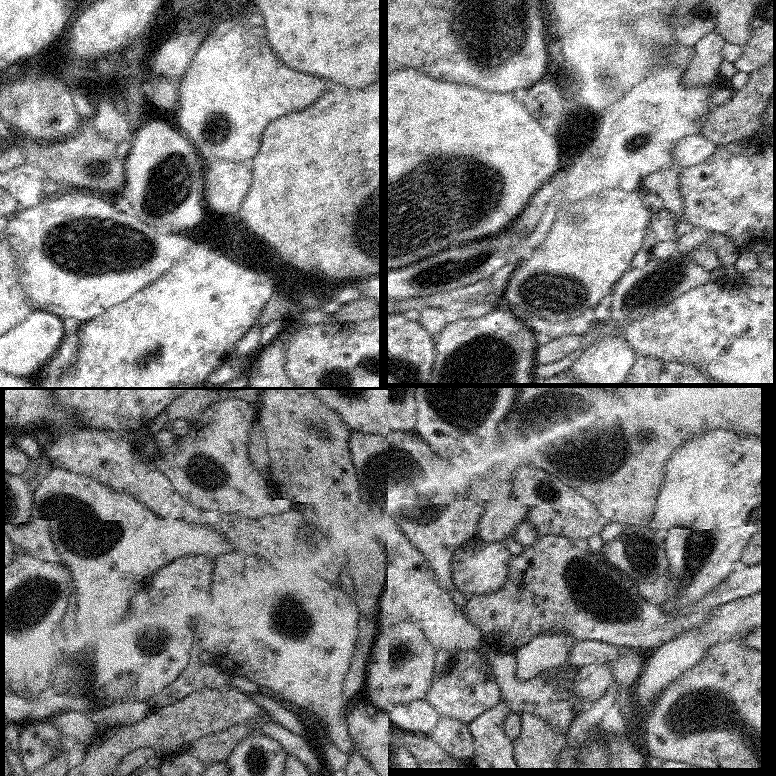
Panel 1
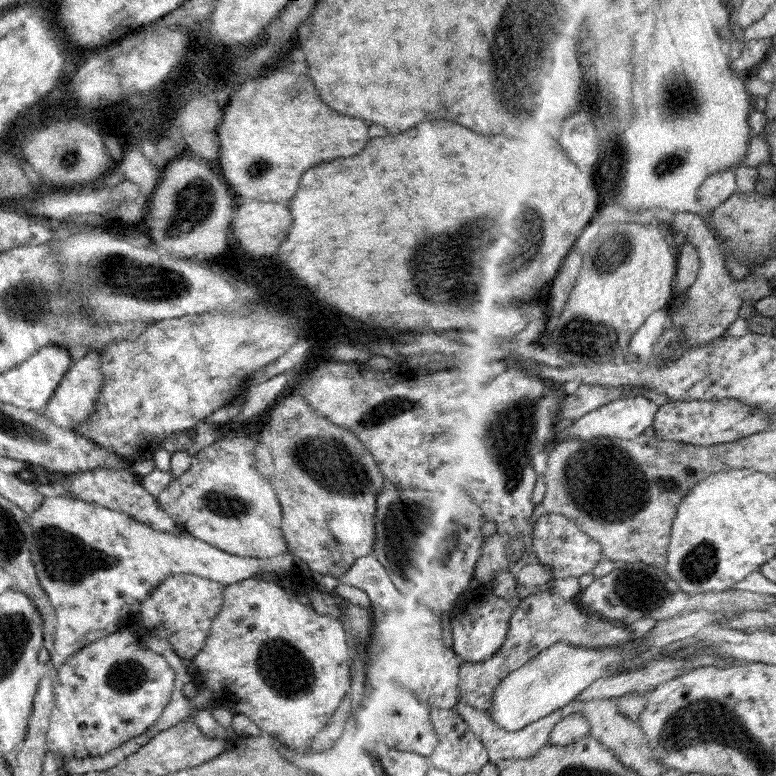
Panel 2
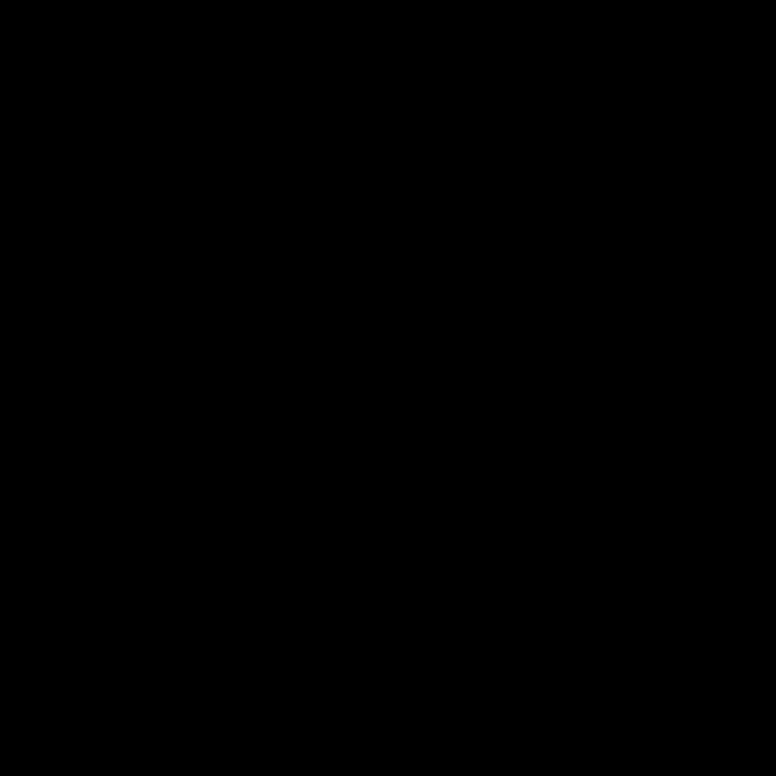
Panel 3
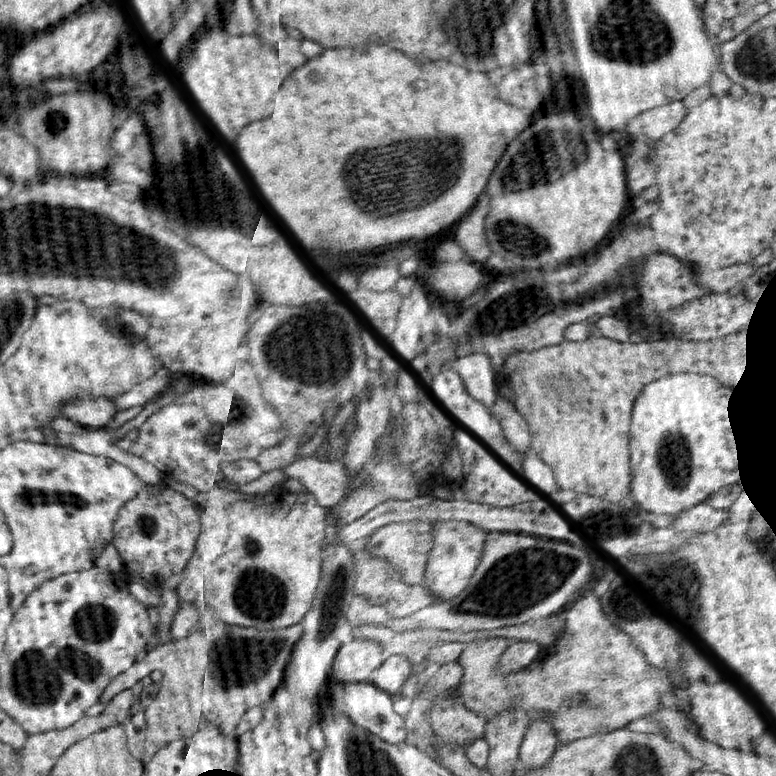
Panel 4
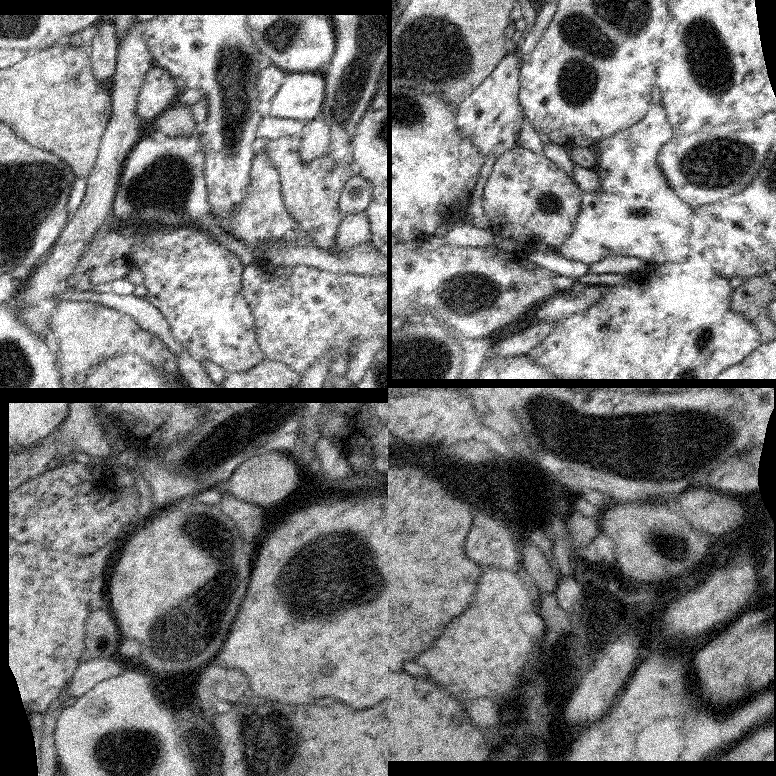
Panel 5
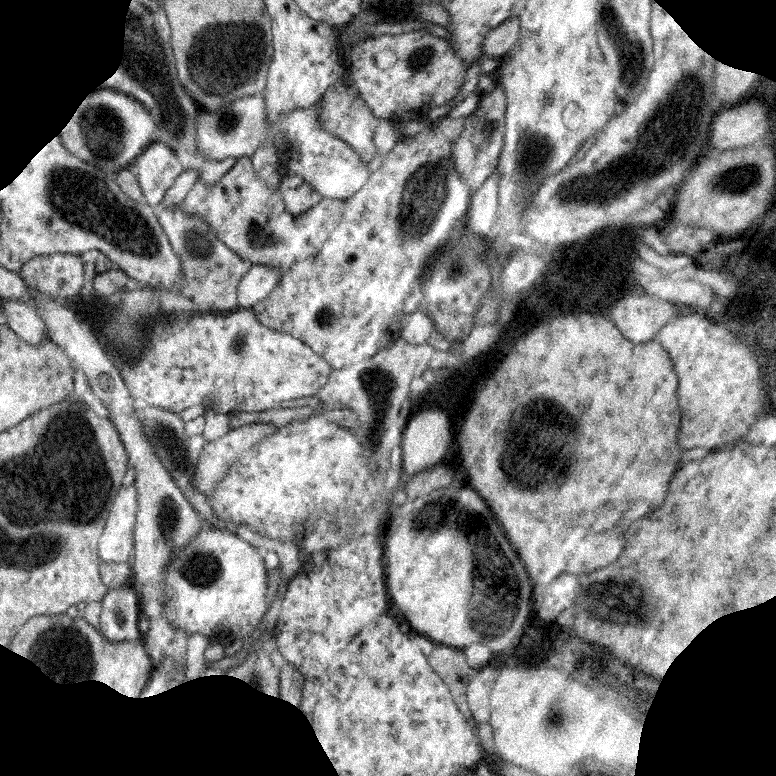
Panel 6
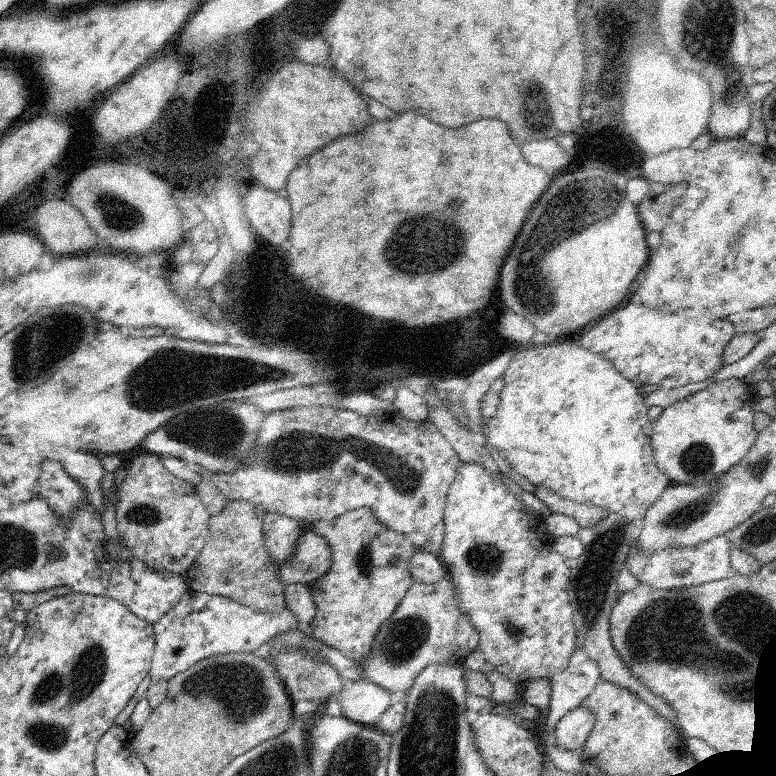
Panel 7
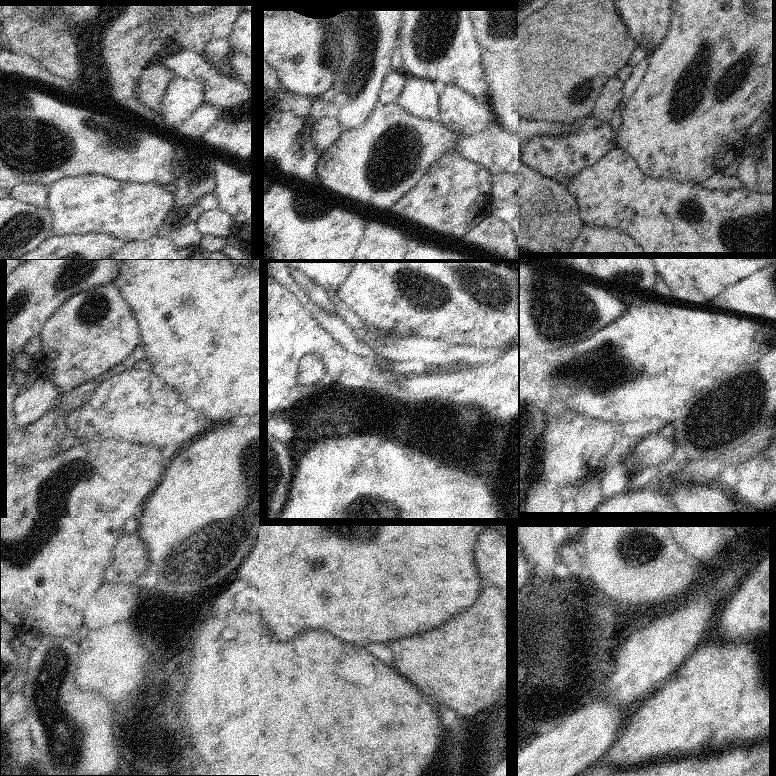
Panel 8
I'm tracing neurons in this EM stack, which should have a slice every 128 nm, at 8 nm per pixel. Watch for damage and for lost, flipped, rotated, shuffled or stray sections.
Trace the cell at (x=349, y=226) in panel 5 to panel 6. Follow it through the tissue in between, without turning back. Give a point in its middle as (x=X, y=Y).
(x=298, y=198)

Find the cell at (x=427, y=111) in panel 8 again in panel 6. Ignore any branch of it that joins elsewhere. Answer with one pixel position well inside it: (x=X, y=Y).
(x=156, y=169)

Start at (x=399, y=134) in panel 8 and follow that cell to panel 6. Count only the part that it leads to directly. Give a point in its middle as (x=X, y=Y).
(x=209, y=272)

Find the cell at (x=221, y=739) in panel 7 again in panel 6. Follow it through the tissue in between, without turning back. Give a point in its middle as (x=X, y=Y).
(x=221, y=34)

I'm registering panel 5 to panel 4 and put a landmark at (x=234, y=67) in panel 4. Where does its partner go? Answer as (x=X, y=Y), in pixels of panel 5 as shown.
(x=489, y=671)

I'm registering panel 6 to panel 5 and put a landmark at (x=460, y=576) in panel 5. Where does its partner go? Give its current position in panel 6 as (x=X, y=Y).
(x=653, y=361)

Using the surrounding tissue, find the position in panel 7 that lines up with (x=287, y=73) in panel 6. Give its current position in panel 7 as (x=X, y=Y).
(x=224, y=635)

